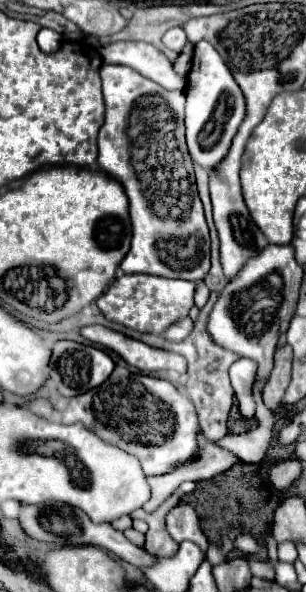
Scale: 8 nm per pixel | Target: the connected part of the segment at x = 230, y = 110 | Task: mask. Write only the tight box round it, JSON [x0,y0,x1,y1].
[186,41,246,171]

